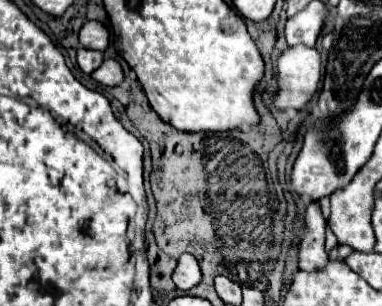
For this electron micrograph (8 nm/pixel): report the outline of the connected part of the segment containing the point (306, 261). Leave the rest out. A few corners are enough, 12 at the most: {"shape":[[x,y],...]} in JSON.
{"shape":[[309,203],[301,239],[299,269],[321,271],[325,219],[319,203]]}

